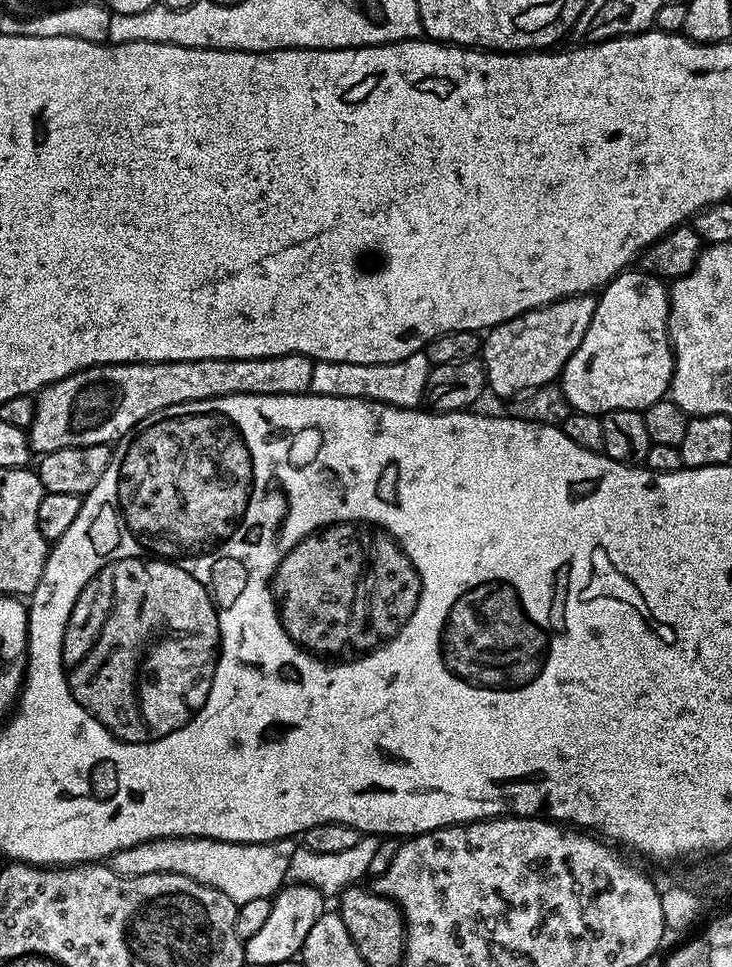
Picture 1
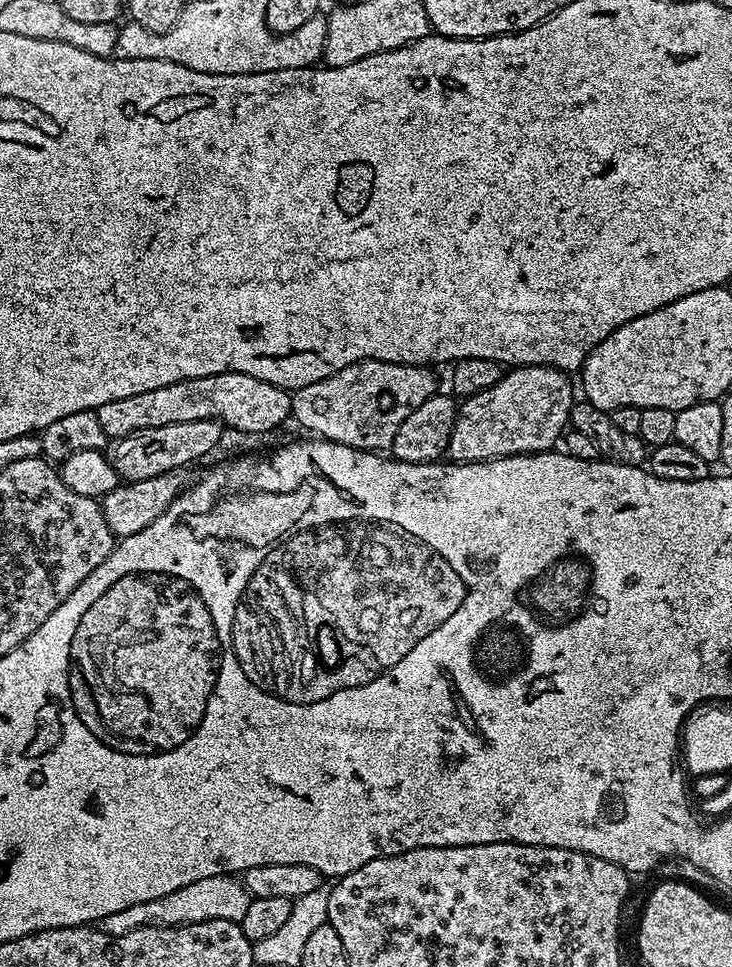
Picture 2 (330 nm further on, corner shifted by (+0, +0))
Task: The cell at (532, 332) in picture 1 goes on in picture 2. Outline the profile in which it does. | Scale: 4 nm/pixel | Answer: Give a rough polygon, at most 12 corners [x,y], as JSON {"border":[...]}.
{"border":[[505,371],[457,407],[447,459],[555,449],[569,373]]}

